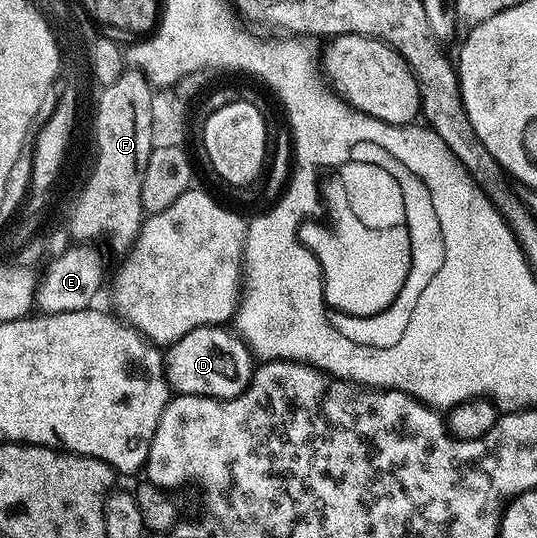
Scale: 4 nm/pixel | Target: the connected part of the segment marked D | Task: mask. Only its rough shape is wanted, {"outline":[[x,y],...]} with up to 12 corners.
{"outline":[[202,325],[166,346],[176,394],[227,401],[247,389],[253,354]]}

